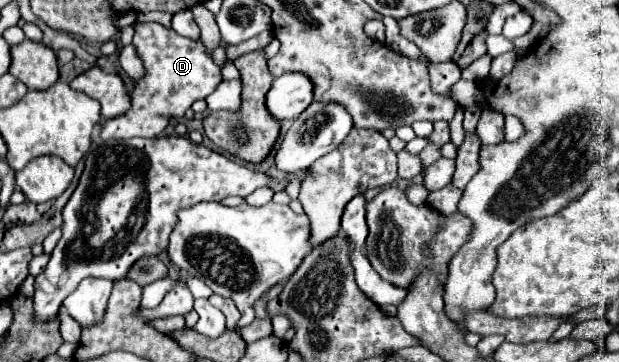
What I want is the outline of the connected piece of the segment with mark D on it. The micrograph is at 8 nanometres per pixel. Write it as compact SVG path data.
M154 22L136 24L134 46L138 48L138 56L144 60L148 74L146 78L136 80L136 86L130 92L130 110L118 118L106 120L100 132L102 140L126 140L136 136L156 138L172 116L184 116L194 100L204 100L222 82L218 76L220 66L206 52L204 44L200 40L178 36L172 28L164 28Z

